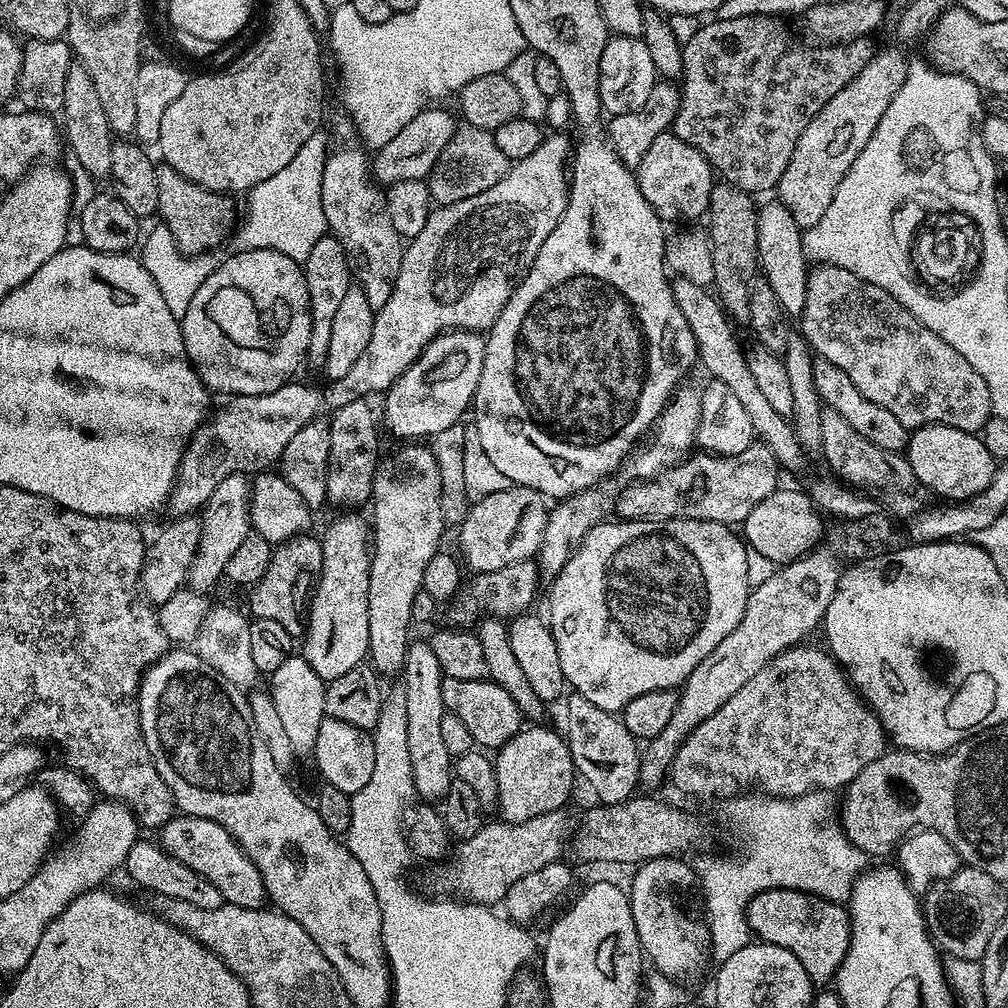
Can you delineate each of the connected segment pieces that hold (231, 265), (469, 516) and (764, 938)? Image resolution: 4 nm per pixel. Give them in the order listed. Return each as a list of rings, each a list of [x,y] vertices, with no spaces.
[[[249,248],[233,253],[221,259],[206,282],[194,290],[194,298],[190,298],[190,306],[179,320],[184,349],[201,382],[213,393],[225,392],[228,398],[270,394],[289,383],[300,363],[308,359],[312,319],[304,269],[301,261],[286,258],[278,250]]]
[[[511,486],[477,499],[458,525],[461,552],[459,555],[463,563],[467,567],[469,564],[473,568],[471,571],[479,574],[502,570],[502,566],[510,566],[510,562],[533,559],[540,551],[540,539],[546,530],[549,511],[545,497],[539,492],[519,486]]]
[[[772,888],[756,895],[748,903],[747,922],[749,931],[763,943],[790,950],[801,962],[807,976],[818,986],[825,985],[822,983],[826,981],[829,983],[835,977],[848,953],[852,936],[851,916],[844,904],[785,888]]]

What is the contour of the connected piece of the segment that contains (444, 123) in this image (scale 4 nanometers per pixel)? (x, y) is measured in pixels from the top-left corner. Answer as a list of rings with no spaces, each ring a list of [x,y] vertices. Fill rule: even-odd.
[[[428,106],[418,113],[402,130],[398,130],[397,136],[392,141],[386,142],[386,146],[375,149],[370,160],[370,171],[381,185],[387,186],[394,182],[406,182],[409,178],[423,180],[432,173],[433,166],[438,162],[442,150],[446,148],[446,142],[450,142],[456,133],[458,120],[451,116],[440,106]]]

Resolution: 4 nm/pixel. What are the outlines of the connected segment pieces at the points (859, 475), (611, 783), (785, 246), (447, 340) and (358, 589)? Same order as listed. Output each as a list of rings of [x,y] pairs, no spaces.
[[[831,410],[820,413],[822,426],[822,442],[820,448],[824,458],[837,477],[843,479],[845,485],[851,486],[873,497],[881,509],[887,510],[893,517],[911,518],[920,515],[930,504],[930,493],[922,482],[918,482],[918,474],[910,470],[907,455],[882,450],[882,446],[874,446],[867,438],[862,438],[842,414]]]
[[[573,692],[567,695],[567,702],[568,724],[564,737],[577,775],[588,782],[600,804],[620,804],[631,799],[640,784],[639,743],[615,713],[601,710],[594,702]]]
[[[773,200],[762,204],[757,211],[756,225],[758,226],[758,262],[763,279],[770,283],[770,288],[783,306],[785,315],[799,317],[805,308],[806,286],[810,262],[805,254],[802,229],[794,222],[793,216],[786,210],[784,204]]]
[[[463,330],[441,332],[435,336],[424,347],[422,355],[393,382],[383,397],[383,427],[388,427],[396,436],[433,438],[440,431],[461,423],[465,419],[464,411],[473,407],[478,378],[482,378],[484,341],[481,333]]]
[[[348,510],[319,537],[322,546],[322,570],[314,585],[314,595],[306,612],[306,631],[302,637],[302,655],[314,673],[325,682],[365,663],[370,646],[370,524],[356,510]]]

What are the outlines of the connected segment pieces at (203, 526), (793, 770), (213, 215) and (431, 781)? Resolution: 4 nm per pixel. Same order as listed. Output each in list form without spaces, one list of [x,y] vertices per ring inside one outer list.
[[[245,473],[230,474],[210,494],[208,501],[204,503],[202,515],[200,516],[200,541],[194,562],[188,571],[187,587],[194,592],[211,593],[211,588],[219,580],[222,580],[226,570],[226,562],[246,542],[246,538],[252,532],[252,521],[250,520],[250,494],[252,485]]]
[[[797,646],[787,648],[786,651],[780,652],[726,706],[719,708],[710,718],[702,721],[698,727],[692,730],[692,733],[680,743],[680,748],[676,751],[676,757],[672,760],[670,769],[670,784],[673,784],[680,792],[685,792],[688,796],[697,796],[700,800],[708,800],[711,796],[724,796],[731,798],[747,793],[757,784],[761,793],[777,798],[791,798],[793,796],[805,796],[807,792],[819,792],[821,790],[840,790],[852,781],[870,762],[874,762],[886,750],[886,733],[880,724],[880,719],[876,717],[875,712],[864,702],[864,697],[852,687],[852,681],[848,679],[843,668],[832,659],[831,655],[823,647],[804,648],[808,646]]]
[[[161,163],[156,169],[158,178],[159,219],[170,230],[178,250],[186,256],[202,256],[211,253],[224,240],[224,235],[237,223],[238,212],[232,209],[231,195],[211,192],[178,174],[169,164]]]
[[[413,639],[406,650],[402,673],[402,690],[406,694],[406,742],[410,746],[410,766],[414,766],[414,786],[420,798],[444,797],[454,779],[454,758],[442,743],[442,718],[446,711],[442,702],[445,674],[427,639]]]

